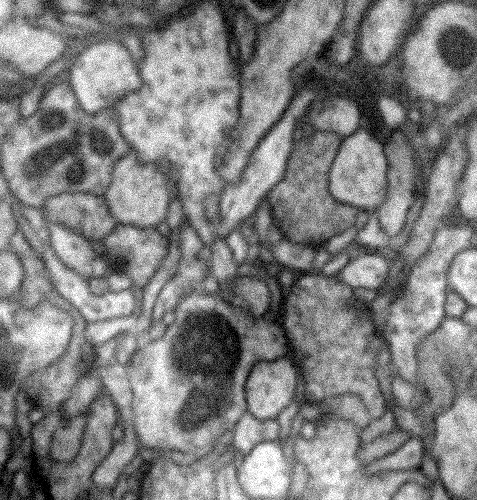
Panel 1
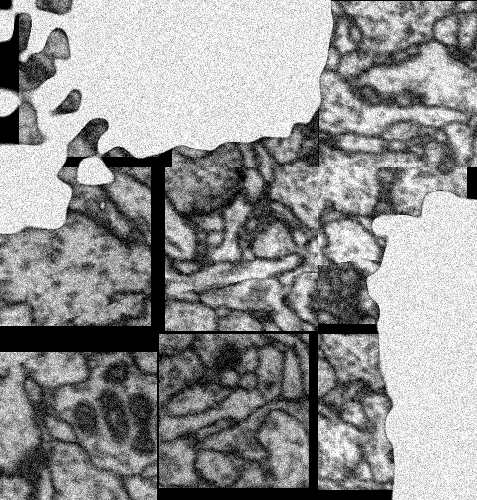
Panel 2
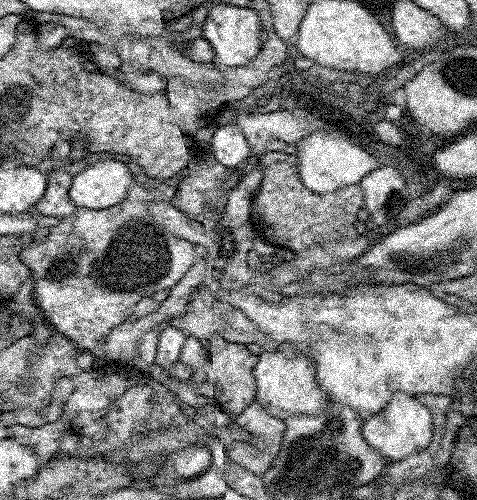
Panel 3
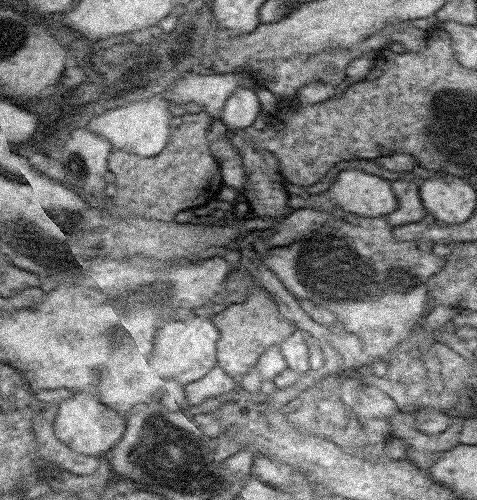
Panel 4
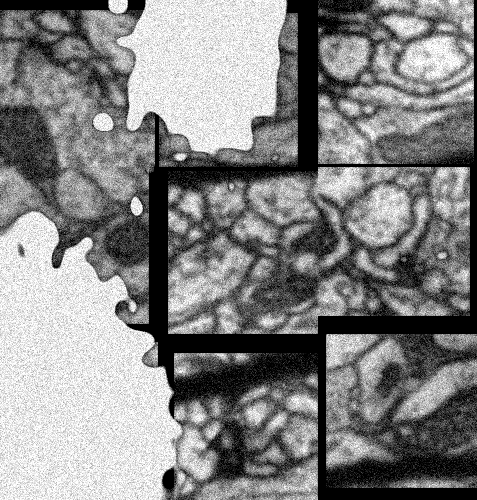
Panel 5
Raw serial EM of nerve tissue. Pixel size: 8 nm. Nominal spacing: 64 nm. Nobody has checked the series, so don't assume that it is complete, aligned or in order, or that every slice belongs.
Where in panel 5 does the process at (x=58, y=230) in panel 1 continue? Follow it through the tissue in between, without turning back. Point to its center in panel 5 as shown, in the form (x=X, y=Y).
(x=264, y=268)

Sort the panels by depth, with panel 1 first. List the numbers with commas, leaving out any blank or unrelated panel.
1, 2, 3, 4, 5

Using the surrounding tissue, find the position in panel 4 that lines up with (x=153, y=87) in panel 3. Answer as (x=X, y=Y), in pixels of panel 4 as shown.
(x=311, y=94)

